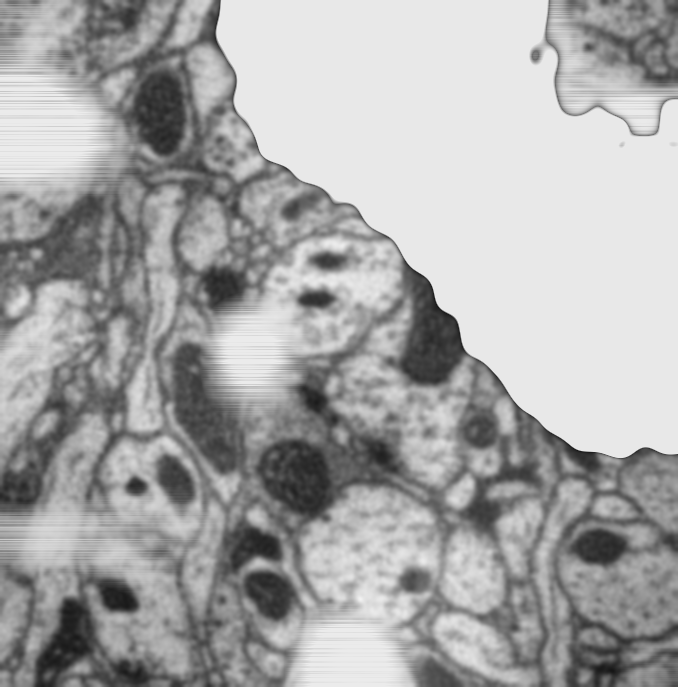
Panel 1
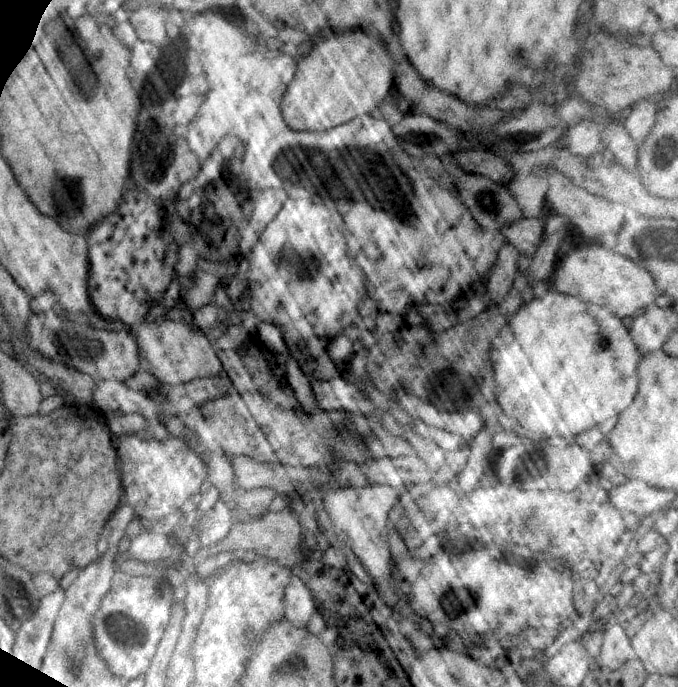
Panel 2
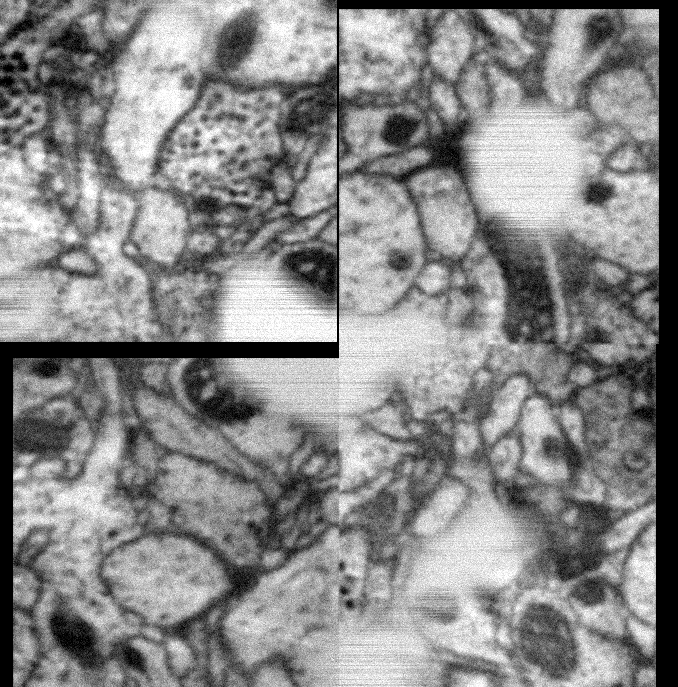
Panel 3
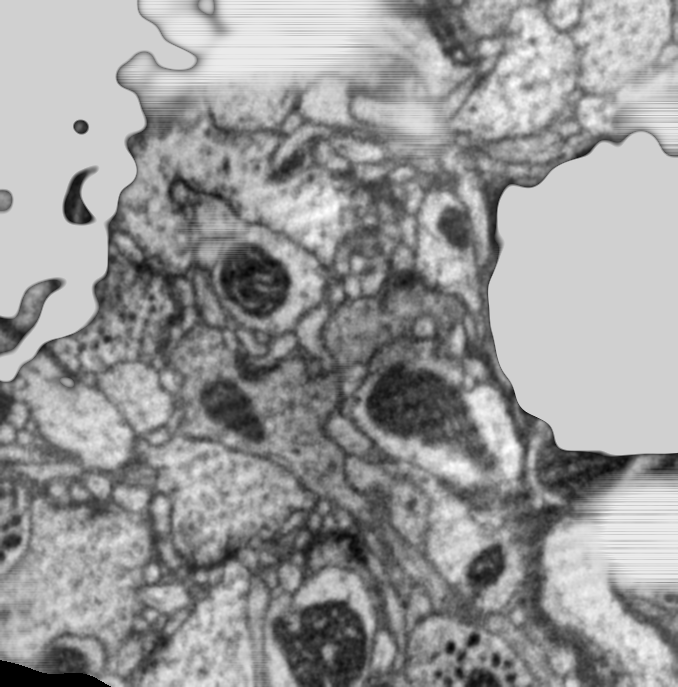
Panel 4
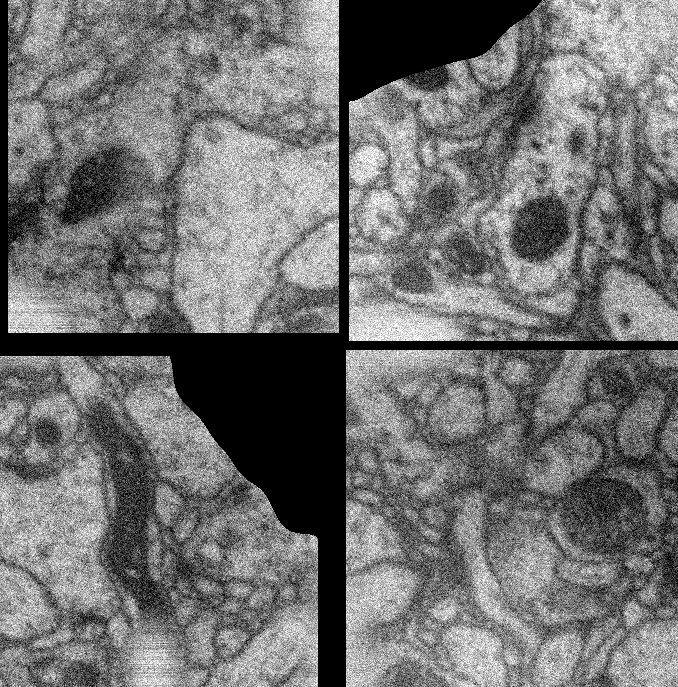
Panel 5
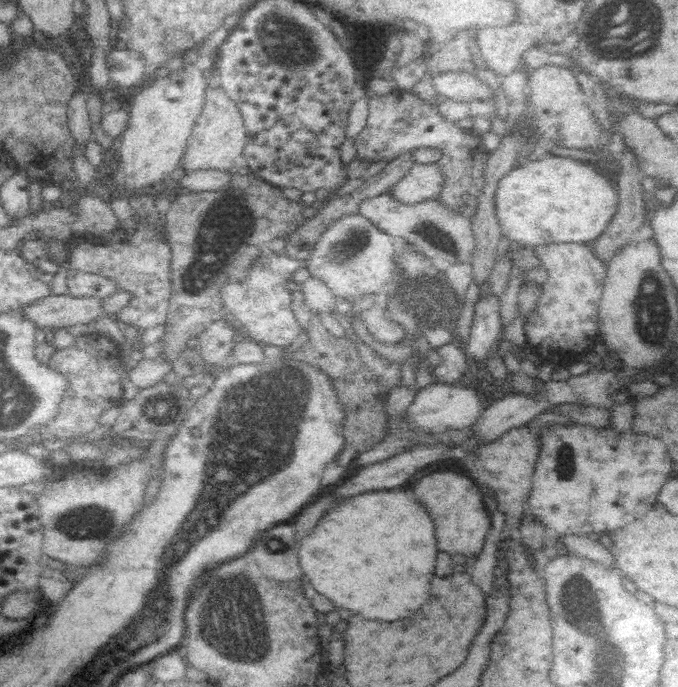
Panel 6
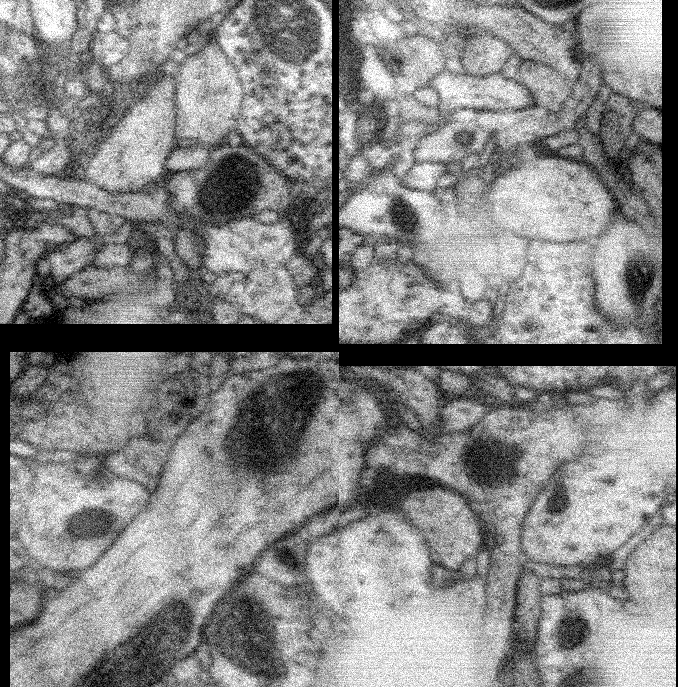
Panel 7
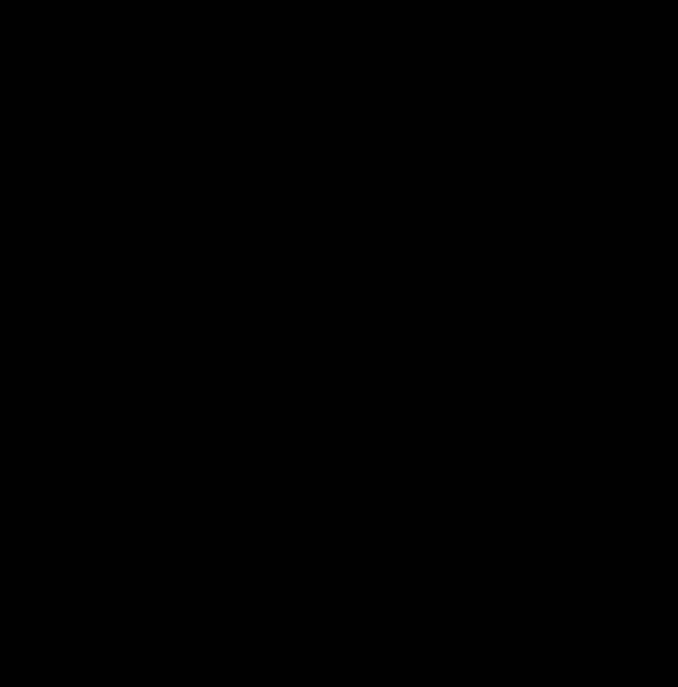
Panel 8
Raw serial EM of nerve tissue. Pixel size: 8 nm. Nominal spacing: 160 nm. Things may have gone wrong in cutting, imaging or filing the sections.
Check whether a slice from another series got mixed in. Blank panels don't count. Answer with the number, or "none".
5

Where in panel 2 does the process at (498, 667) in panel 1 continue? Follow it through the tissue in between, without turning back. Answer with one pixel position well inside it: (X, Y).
(649, 332)

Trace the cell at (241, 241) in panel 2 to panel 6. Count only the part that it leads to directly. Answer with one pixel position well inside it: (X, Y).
(424, 182)

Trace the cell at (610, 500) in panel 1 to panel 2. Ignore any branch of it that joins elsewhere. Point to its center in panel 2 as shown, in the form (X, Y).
(640, 121)

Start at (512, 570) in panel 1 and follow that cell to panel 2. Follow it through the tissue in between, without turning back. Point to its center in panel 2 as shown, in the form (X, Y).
(594, 215)

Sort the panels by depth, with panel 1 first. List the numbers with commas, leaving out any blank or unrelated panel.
1, 2, 3, 4, 6, 7

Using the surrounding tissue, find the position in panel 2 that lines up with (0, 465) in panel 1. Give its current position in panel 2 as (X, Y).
(303, 649)

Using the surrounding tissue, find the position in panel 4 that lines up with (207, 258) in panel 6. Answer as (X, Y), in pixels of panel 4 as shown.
(237, 415)

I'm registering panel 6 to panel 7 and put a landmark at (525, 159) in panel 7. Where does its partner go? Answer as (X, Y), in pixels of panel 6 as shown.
(542, 159)

